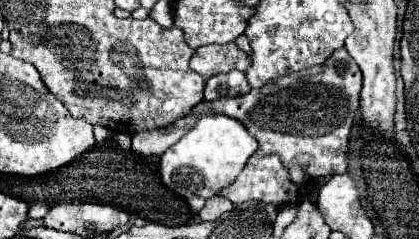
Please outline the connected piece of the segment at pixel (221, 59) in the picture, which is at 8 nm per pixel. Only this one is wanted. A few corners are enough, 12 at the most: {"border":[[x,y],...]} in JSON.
{"border":[[234,42],[202,46],[190,68],[210,78],[246,72],[250,56]]}

